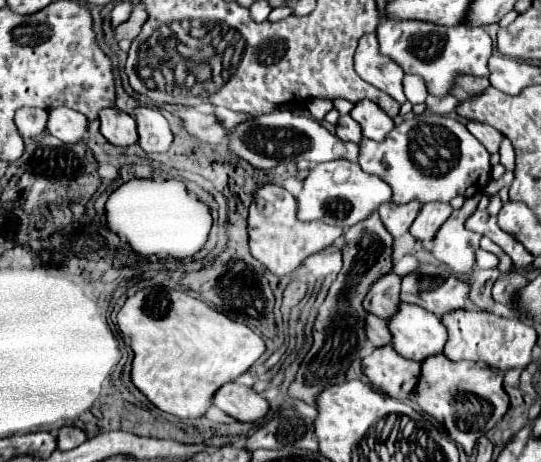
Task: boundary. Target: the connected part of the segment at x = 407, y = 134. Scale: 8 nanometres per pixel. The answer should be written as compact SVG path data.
M425 111L395 129L383 141L363 139L359 143L359 165L367 173L379 175L393 189L395 203L449 203L453 197L471 197L485 189L491 181L491 165L487 149L467 131L463 123L449 115L437 115Z

